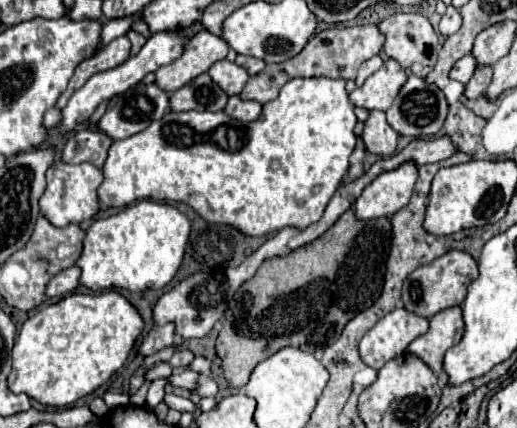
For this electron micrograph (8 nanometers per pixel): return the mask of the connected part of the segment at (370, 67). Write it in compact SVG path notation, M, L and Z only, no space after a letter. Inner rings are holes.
M374 56L374 58L366 60L366 62L360 66L360 70L358 70L356 86L362 86L362 84L364 84L364 80L366 80L368 76L372 76L380 66L382 66L382 58L380 58L380 56Z

